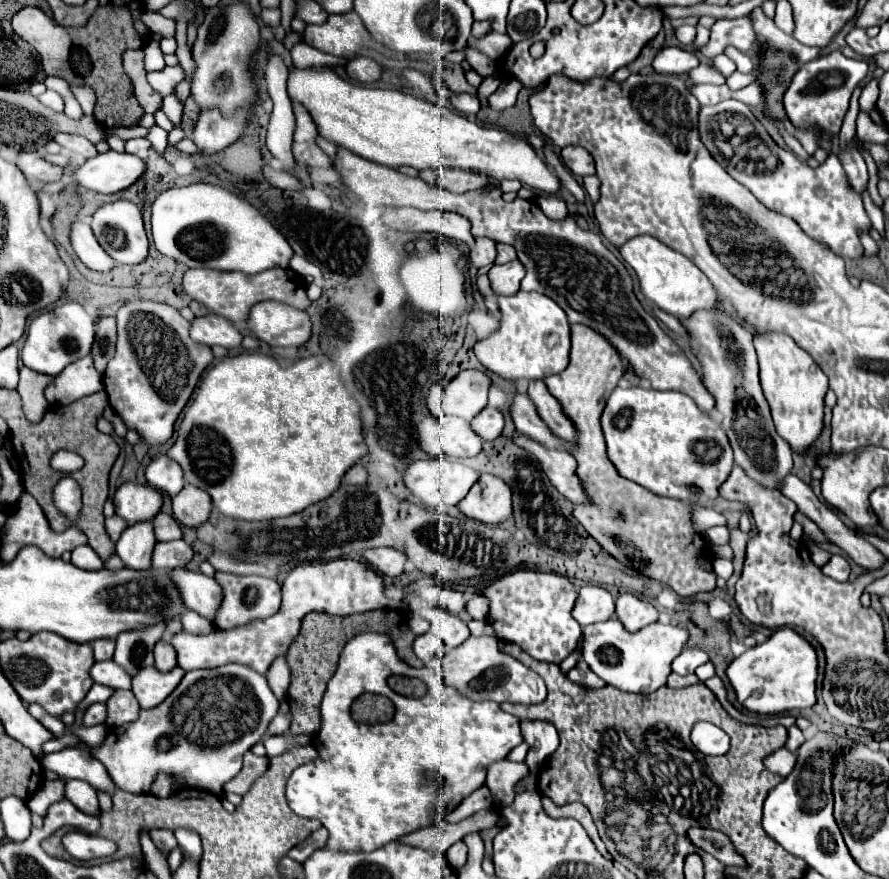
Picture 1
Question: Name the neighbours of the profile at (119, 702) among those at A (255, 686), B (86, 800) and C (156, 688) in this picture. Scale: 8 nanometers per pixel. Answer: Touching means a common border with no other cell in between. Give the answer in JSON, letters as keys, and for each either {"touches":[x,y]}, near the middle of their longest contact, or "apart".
{"A":{"touches":[127,723]},"B":"apart","C":{"touches":[135,698]}}

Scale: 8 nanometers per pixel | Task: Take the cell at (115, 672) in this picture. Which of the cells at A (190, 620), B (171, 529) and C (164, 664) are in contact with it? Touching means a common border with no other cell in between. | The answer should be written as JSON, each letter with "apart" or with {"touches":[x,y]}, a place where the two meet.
{"A":"apart","B":"apart","C":"apart"}

